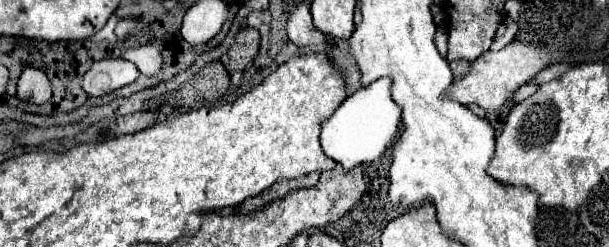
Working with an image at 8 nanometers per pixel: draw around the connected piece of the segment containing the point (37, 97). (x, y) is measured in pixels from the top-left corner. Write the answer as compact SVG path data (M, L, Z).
M26 67L18 79L16 95L22 101L28 99L36 105L44 105L52 97L52 89L50 89L50 81L48 81L46 73L40 69L34 69L34 67Z

